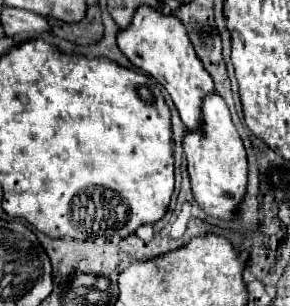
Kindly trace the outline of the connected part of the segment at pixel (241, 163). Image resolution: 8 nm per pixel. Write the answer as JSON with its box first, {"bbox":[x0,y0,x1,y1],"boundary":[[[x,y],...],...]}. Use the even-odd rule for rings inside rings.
{"bbox":[183,95,247,219],"boundary":[[[209,95],[205,97],[205,103],[201,105],[201,121],[203,121],[203,127],[199,127],[197,131],[185,131],[183,135],[183,151],[185,151],[185,157],[187,157],[187,171],[189,171],[189,177],[191,177],[191,189],[193,189],[193,195],[195,195],[195,201],[205,209],[207,215],[213,215],[213,217],[225,217],[229,219],[231,213],[239,207],[243,195],[245,195],[245,187],[247,187],[247,153],[245,153],[245,147],[243,147],[243,141],[231,121],[231,115],[229,115],[229,109],[225,105],[225,101],[221,99],[221,95]]]}

